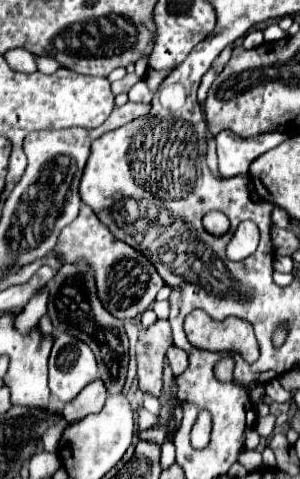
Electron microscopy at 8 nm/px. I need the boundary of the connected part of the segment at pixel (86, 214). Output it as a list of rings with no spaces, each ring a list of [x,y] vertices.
[[[86,204],[82,206],[84,208],[80,210],[78,218],[60,232],[58,246],[54,250],[64,256],[64,262],[74,262],[76,258],[84,256],[96,270],[96,286],[104,308],[120,320],[132,320],[156,300],[156,294],[164,286],[164,280],[142,252],[134,250],[122,240],[116,240],[110,230],[98,220],[94,210]]]

